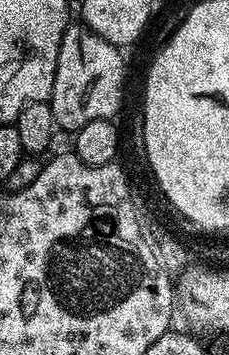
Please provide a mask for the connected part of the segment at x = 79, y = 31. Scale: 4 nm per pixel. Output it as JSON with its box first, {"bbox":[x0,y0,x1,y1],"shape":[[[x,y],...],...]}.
{"bbox":[50,23,128,131],"shape":[[[83,23],[69,24],[62,35],[62,47],[58,51],[58,67],[54,71],[54,87],[50,104],[57,126],[61,130],[75,131],[86,127],[86,123],[107,121],[115,118],[116,112],[124,105],[124,80],[128,77],[128,69],[124,66],[124,57],[119,48],[110,44],[102,35],[88,28]]]}

